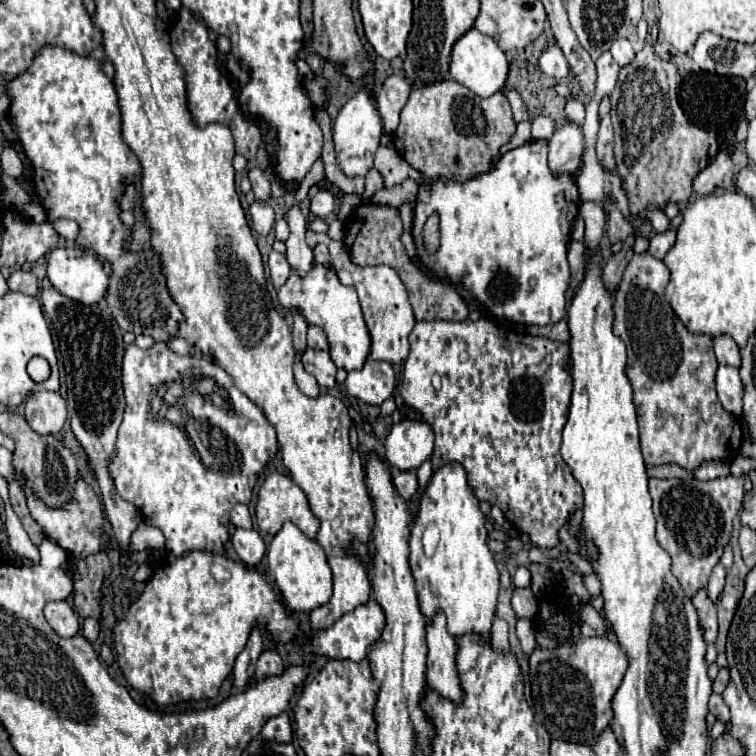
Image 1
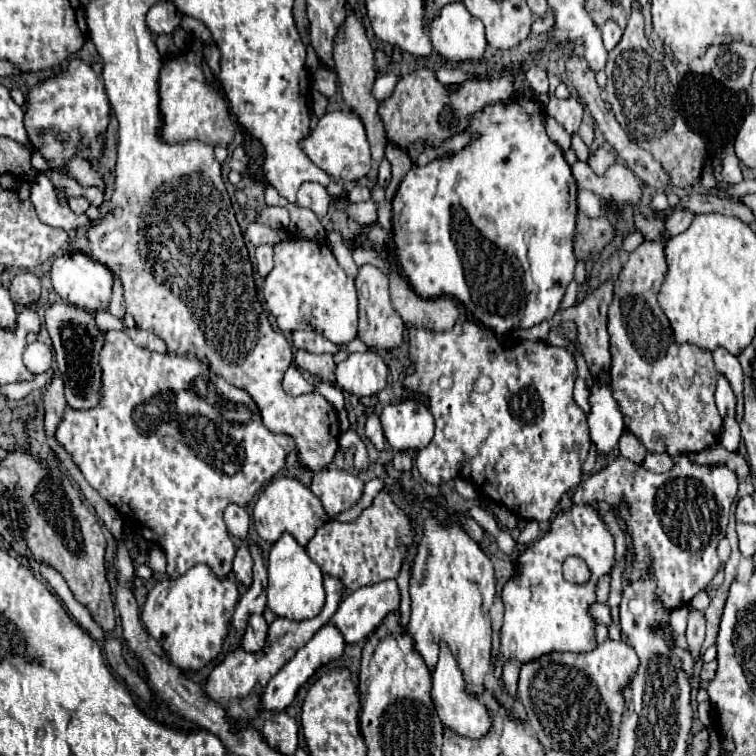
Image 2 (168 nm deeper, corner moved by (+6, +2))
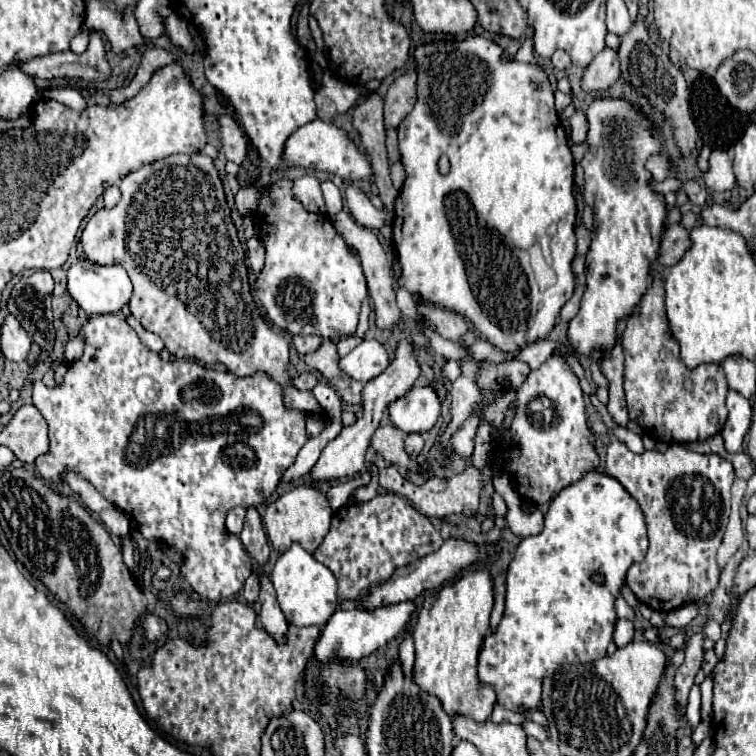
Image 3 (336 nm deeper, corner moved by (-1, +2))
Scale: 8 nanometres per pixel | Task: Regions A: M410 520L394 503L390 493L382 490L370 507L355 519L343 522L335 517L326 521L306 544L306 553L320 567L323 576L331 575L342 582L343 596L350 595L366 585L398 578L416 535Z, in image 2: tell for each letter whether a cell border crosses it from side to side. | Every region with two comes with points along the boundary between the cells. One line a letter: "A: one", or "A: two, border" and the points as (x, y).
A: one

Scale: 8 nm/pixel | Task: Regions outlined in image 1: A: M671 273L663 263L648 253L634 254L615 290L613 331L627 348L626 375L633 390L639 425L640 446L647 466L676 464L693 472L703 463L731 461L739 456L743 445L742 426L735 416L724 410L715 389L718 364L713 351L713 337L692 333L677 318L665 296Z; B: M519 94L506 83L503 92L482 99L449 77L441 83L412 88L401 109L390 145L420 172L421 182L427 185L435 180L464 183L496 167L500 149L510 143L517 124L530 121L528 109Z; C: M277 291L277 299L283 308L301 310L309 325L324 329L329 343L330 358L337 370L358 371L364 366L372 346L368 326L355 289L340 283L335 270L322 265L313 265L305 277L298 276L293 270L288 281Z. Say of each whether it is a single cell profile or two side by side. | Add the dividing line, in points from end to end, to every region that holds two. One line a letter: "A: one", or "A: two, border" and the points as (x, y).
A: one
B: two, border (503, 91), (508, 100), (513, 119), (517, 123)
C: one

